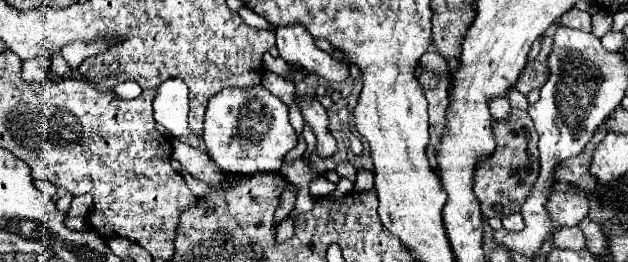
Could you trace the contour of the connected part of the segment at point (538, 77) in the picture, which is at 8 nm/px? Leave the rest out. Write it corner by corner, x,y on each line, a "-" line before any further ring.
542,37
542,49
538,53
538,57
534,61
530,61
516,83
516,89
524,95
528,95
532,89
540,89
546,83
548,77
548,69
546,69
546,55
550,53
550,45
552,45
552,37

